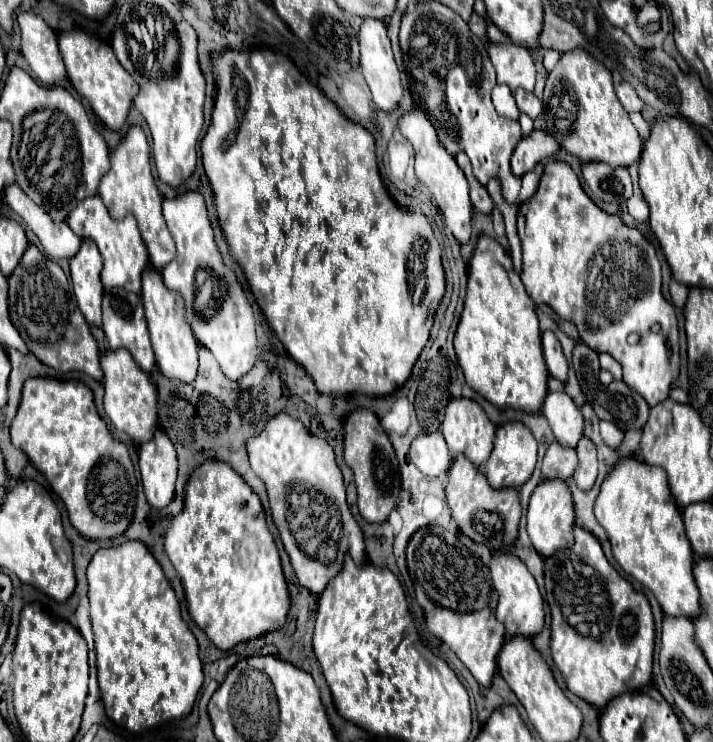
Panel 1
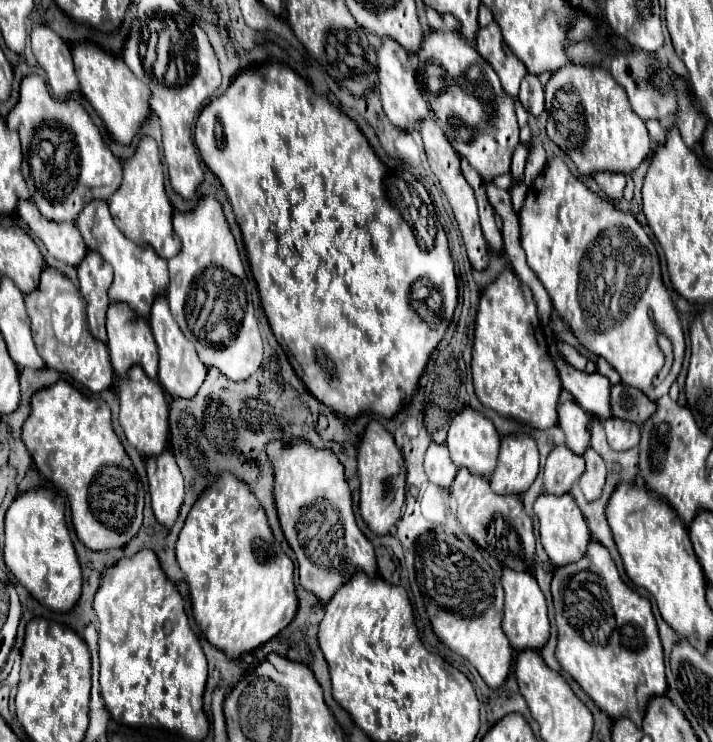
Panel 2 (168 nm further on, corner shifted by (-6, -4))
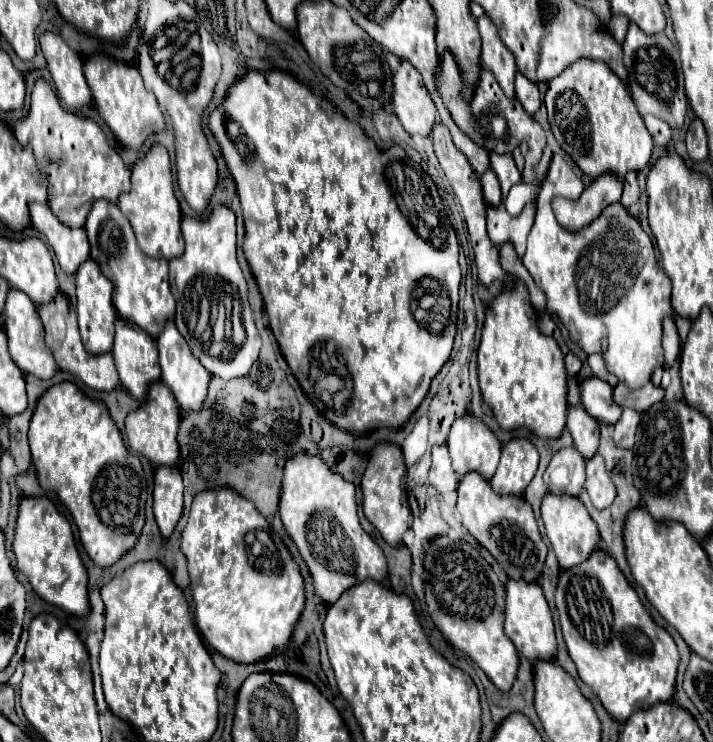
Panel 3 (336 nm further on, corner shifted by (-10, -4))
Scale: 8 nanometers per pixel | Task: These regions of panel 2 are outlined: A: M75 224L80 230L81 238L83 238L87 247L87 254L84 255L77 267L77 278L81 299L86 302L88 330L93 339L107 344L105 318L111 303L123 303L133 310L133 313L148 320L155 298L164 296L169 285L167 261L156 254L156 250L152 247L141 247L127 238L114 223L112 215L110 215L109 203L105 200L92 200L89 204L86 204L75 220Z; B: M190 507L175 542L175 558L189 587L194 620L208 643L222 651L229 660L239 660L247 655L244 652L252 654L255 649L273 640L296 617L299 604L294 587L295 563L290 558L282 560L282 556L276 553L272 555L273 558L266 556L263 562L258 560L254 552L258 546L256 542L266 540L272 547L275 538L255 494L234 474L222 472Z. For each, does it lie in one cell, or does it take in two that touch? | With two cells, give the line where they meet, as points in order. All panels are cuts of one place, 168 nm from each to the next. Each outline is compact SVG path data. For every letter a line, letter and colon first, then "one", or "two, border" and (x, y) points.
A: two, border (87, 249), (95, 251), (112, 270), (112, 281), (107, 290), (110, 303)
B: one

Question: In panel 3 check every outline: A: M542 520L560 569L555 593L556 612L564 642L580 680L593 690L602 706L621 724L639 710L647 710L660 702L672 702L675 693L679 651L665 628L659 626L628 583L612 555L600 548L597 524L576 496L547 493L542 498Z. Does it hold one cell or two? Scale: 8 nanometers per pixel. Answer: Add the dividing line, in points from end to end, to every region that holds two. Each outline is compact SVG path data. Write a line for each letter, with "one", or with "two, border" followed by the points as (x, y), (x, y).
A: two, border (599, 548), (579, 563), (562, 570)

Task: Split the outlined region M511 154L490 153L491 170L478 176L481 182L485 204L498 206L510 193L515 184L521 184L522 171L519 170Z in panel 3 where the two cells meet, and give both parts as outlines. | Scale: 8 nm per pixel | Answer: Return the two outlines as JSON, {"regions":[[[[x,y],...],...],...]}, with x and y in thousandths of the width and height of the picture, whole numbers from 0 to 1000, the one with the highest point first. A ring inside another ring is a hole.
{"regions":[[[[687,206],[689,228],[691,228],[701,245],[704,265],[707,267],[715,260],[722,248],[734,245],[732,230],[724,225],[725,222],[721,217],[718,206],[704,209]]],[[[691,228],[683,229],[683,233],[670,237],[675,245],[680,275],[686,278],[698,278],[705,274],[704,256],[698,240]]]]}

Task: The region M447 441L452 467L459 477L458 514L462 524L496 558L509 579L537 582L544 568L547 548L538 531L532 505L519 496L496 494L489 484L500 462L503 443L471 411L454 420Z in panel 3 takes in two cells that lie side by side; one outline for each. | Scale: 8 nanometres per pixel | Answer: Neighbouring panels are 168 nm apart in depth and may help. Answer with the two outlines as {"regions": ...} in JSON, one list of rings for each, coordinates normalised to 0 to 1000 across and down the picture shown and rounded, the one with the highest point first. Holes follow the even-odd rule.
{"regions":[[[[659,554],[637,566],[627,594],[634,629],[644,646],[649,644],[655,636],[663,635],[675,639],[684,648],[691,644],[701,623],[705,597],[700,596],[696,585],[690,584],[673,562],[668,563],[668,559]]],[[[655,636],[644,646],[642,693],[654,714],[696,752],[714,780],[753,784],[763,765],[767,739],[755,716],[746,681],[727,670],[696,666],[675,639]]]]}

